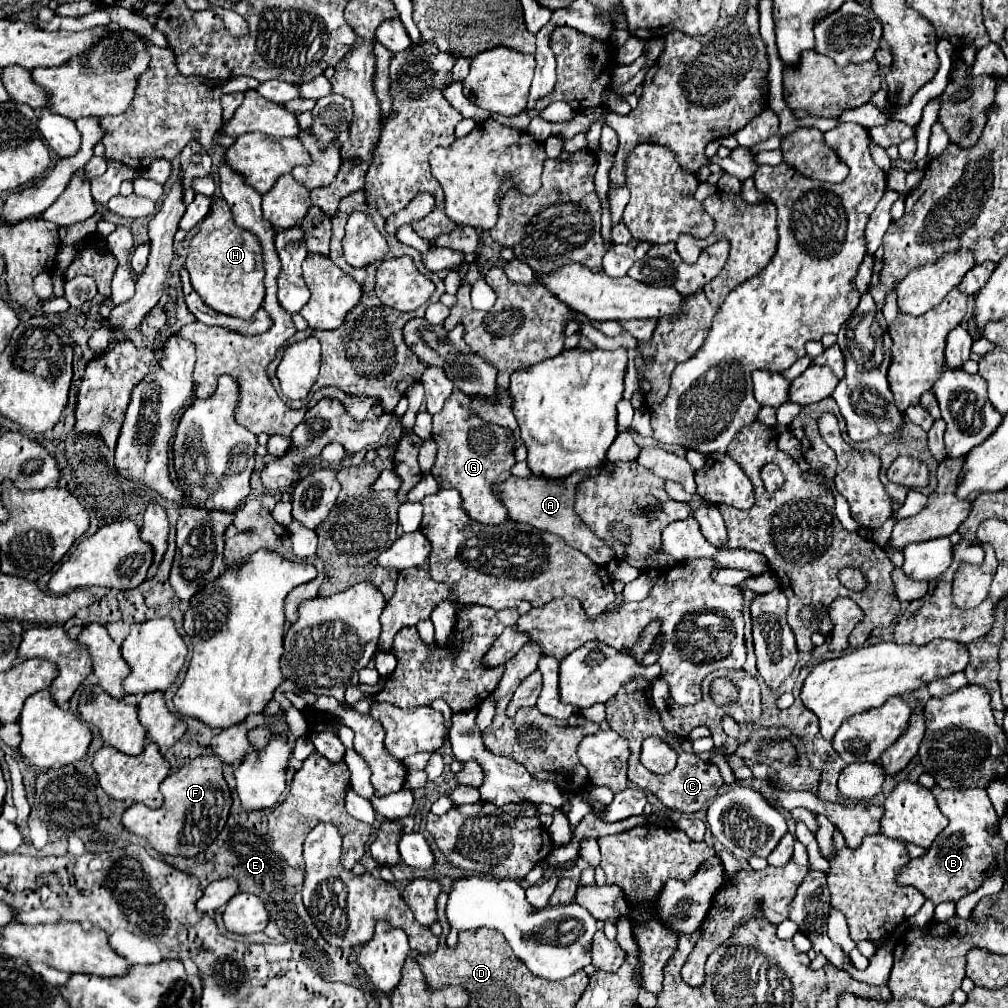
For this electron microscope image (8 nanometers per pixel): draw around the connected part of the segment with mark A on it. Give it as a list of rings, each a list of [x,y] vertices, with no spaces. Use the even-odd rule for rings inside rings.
[[[510,477],[508,481],[496,485],[496,493],[500,495],[502,503],[508,509],[508,517],[512,521],[528,523],[540,531],[548,531],[554,535],[560,535],[570,547],[582,551],[586,557],[590,557],[596,565],[606,567],[614,559],[614,549],[610,549],[596,533],[592,533],[582,519],[574,513],[574,489],[576,485],[586,479],[586,477],[570,477],[570,481],[564,481],[562,485],[554,481],[542,481],[542,477],[528,477],[528,479],[518,479]]]

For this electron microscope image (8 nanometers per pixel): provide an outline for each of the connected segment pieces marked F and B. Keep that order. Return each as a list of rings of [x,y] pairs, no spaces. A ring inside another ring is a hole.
[[[202,755],[192,759],[188,765],[184,765],[182,769],[172,771],[160,785],[160,791],[164,795],[164,805],[160,809],[150,809],[142,803],[132,805],[124,817],[122,823],[130,833],[136,833],[140,837],[144,837],[158,853],[162,855],[182,855],[182,857],[196,857],[198,853],[202,853],[222,831],[222,827],[226,825],[230,807],[232,807],[232,791],[228,787],[228,783],[222,777],[222,767],[224,763],[214,757],[214,755]]]
[[[938,789],[936,801],[940,811],[950,819],[950,825],[936,837],[928,853],[912,859],[898,875],[900,885],[914,885],[926,899],[936,905],[942,901],[958,901],[966,893],[976,891],[994,869],[1006,867],[1006,841],[1000,835],[990,835],[988,827],[998,821],[986,789]]]

